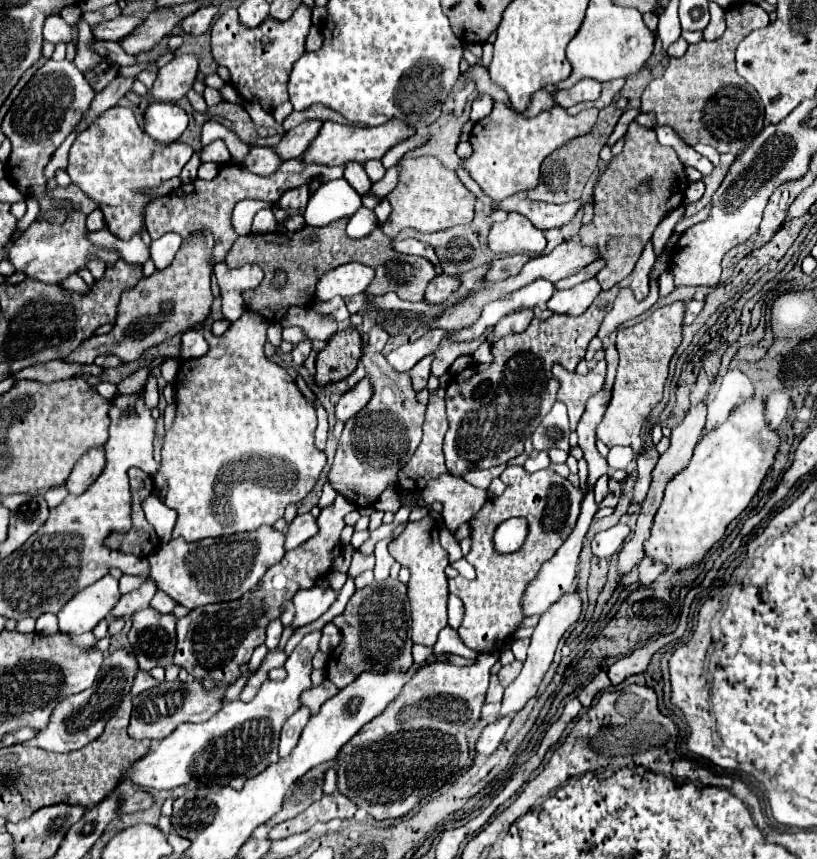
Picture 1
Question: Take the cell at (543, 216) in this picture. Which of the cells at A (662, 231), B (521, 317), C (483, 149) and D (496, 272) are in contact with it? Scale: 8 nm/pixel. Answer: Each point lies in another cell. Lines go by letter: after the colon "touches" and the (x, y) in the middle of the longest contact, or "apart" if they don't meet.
A: apart
B: apart
C: touches (509, 196)
D: apart

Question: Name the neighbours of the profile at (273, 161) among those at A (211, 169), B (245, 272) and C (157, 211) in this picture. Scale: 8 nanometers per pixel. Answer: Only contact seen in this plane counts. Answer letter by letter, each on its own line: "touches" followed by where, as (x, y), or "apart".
A: apart
B: apart
C: touches (258, 174)

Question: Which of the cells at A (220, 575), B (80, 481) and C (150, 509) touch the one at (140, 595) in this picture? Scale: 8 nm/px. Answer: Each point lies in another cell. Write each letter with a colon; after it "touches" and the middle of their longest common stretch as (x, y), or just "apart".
A: touches (155, 582)
B: apart
C: apart

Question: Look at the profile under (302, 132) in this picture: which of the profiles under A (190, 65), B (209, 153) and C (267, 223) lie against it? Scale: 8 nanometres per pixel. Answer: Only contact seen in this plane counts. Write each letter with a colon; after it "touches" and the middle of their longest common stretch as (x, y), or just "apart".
A: apart
B: apart
C: apart

